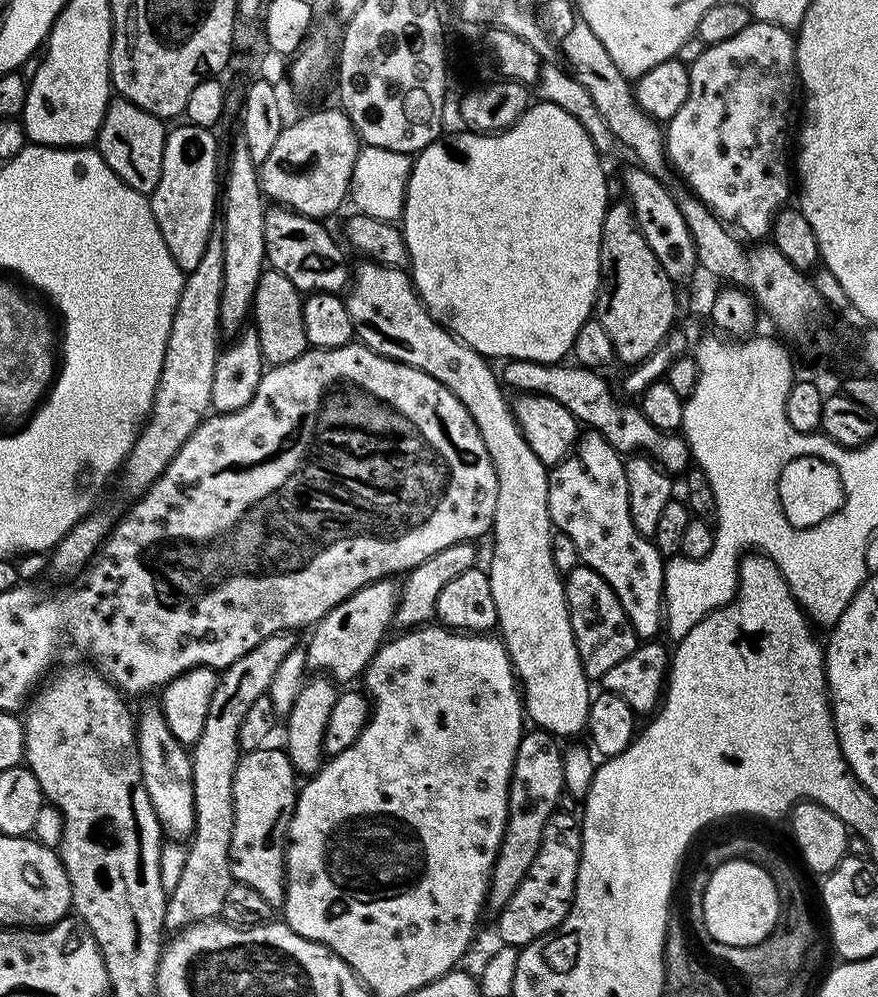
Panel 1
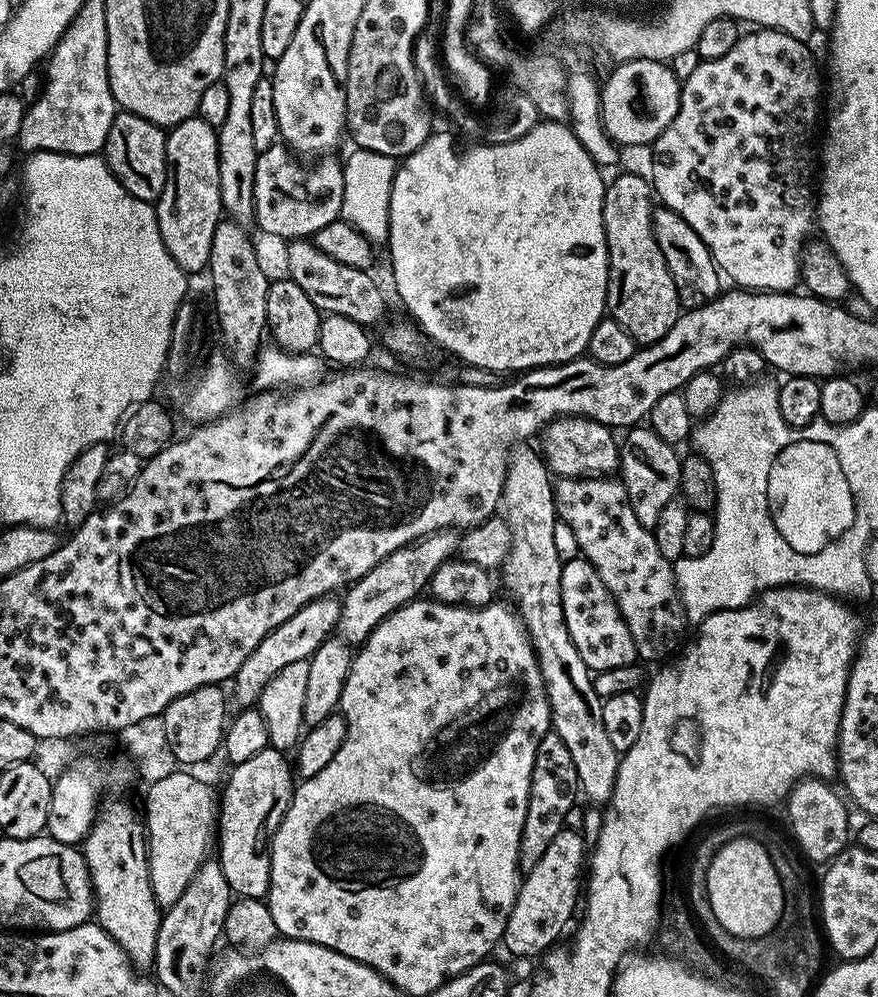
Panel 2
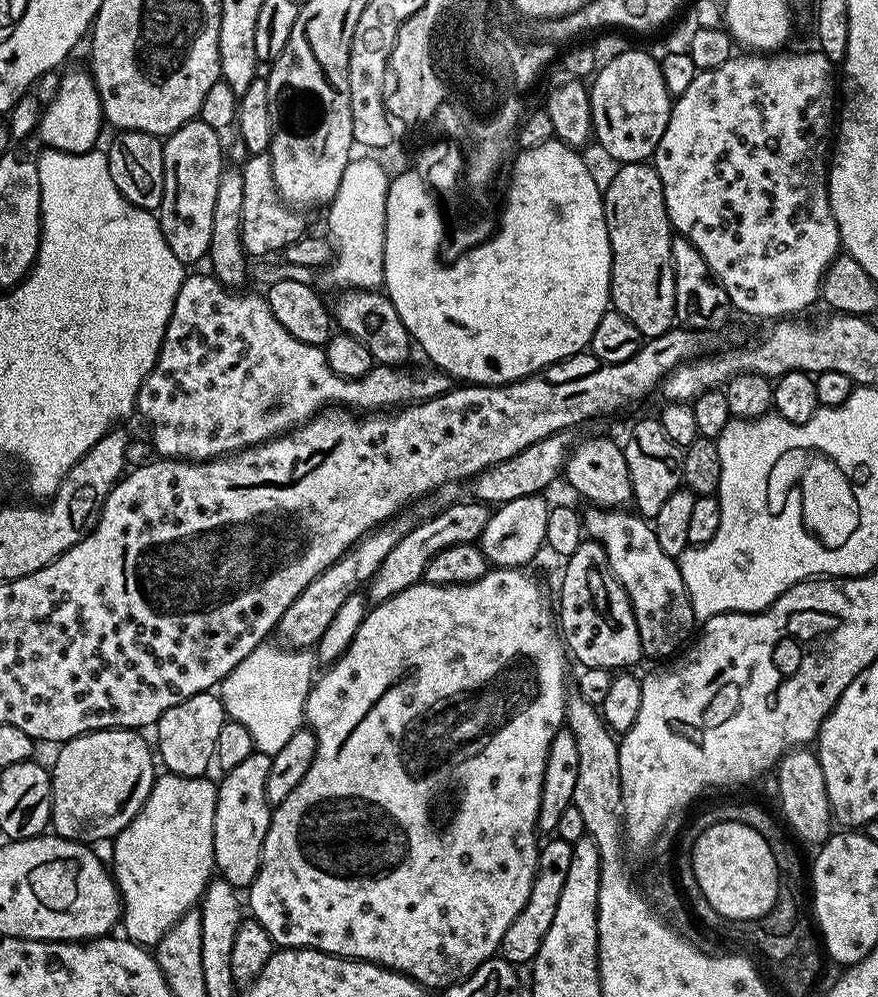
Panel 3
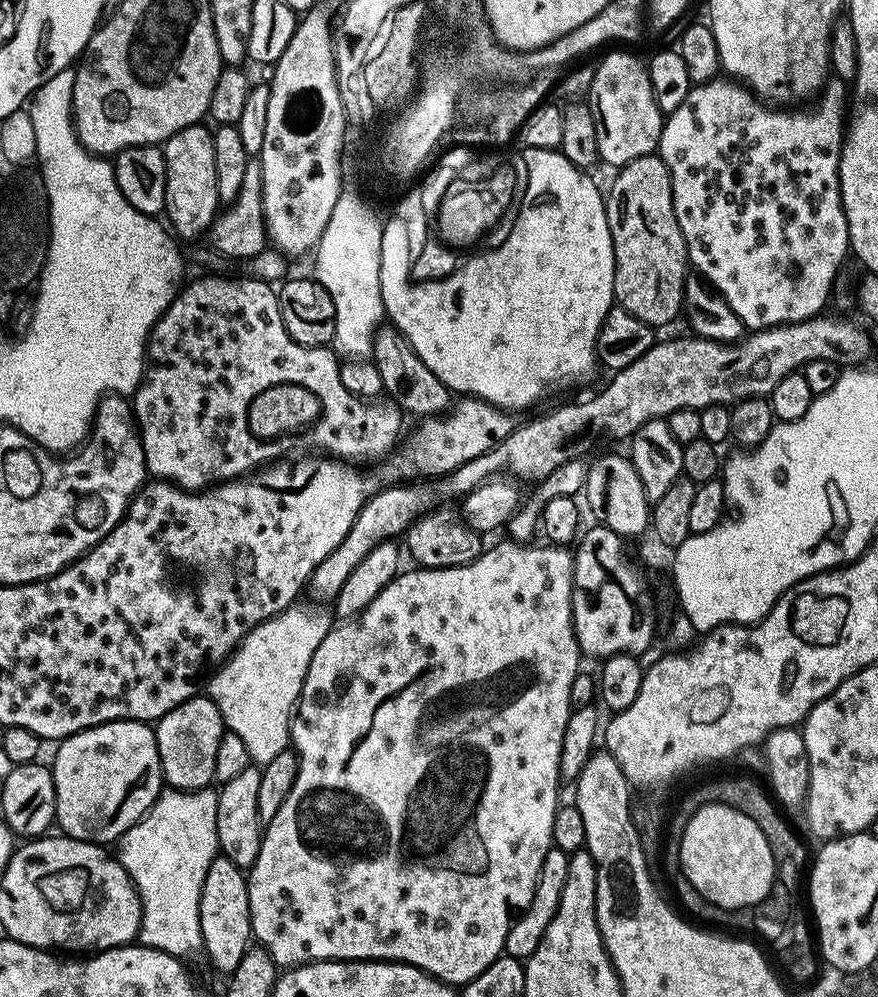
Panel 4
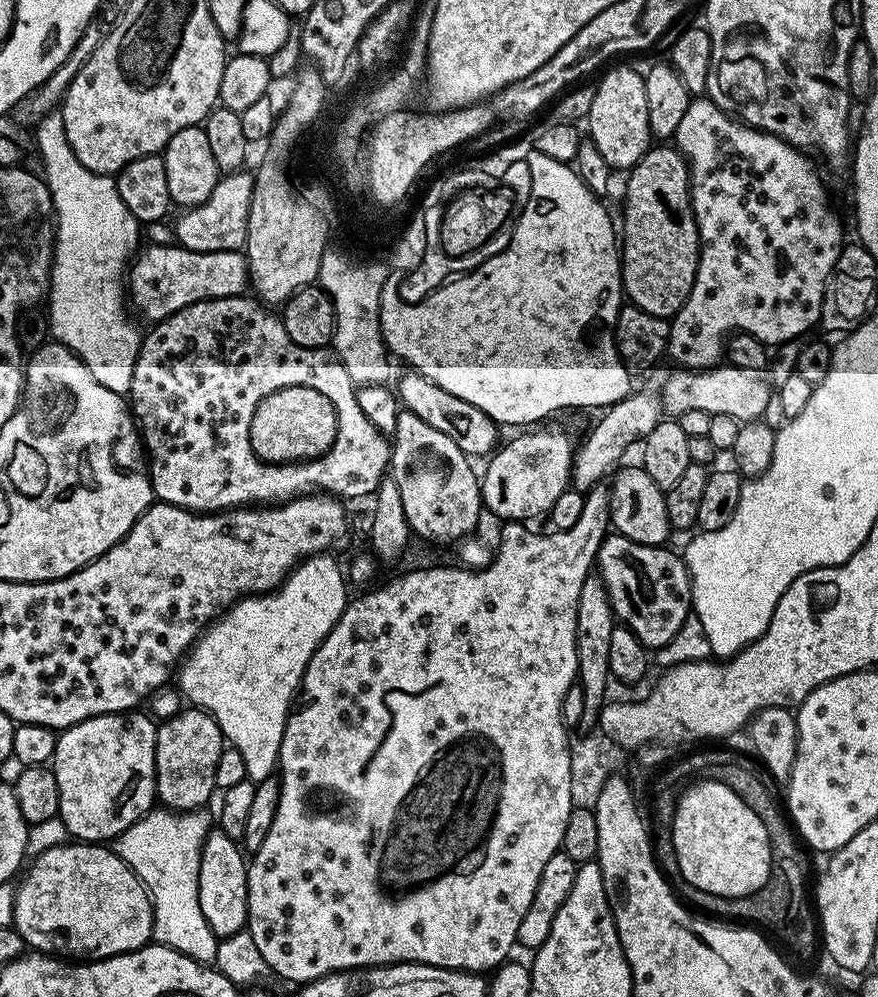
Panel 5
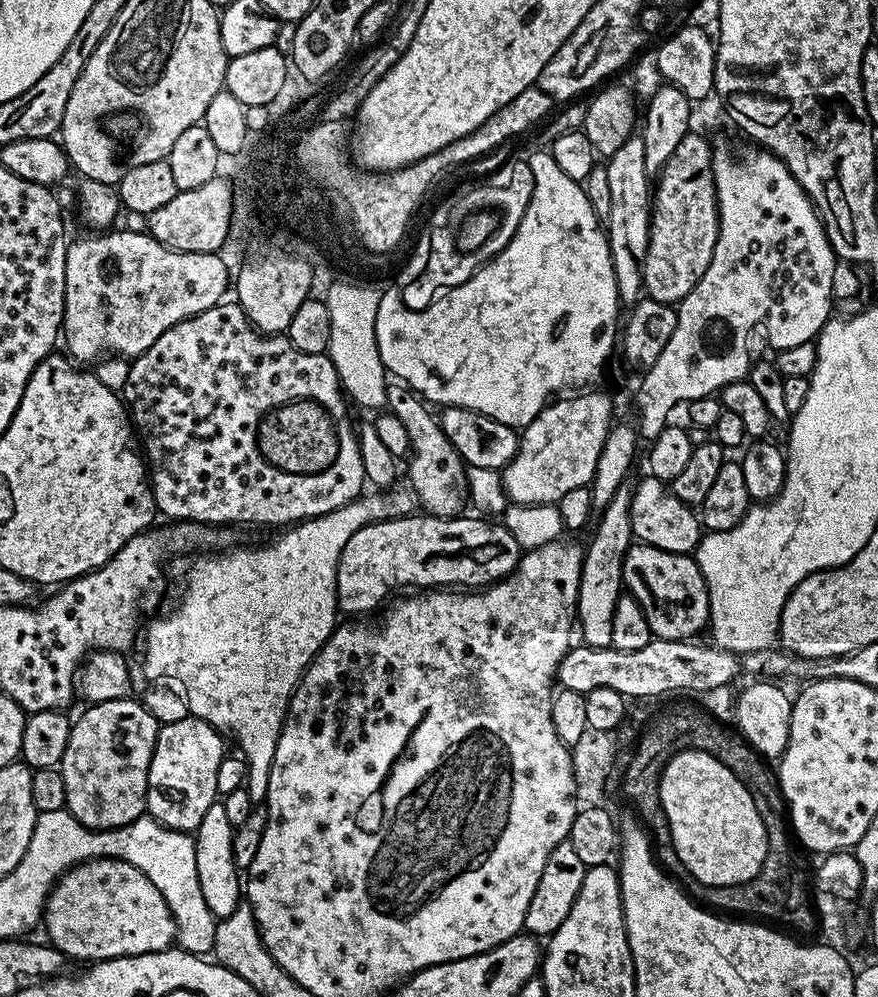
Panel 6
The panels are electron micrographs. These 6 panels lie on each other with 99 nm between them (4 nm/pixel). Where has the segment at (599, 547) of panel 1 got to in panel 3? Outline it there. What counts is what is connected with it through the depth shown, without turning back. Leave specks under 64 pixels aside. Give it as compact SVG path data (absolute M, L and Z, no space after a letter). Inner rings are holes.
M599 506L585 509L582 512L585 533L604 547L610 570L632 603L634 618L638 622L641 653L647 659L649 656L656 660L652 662L664 662L675 657L693 639L698 628L679 563L658 546L651 523L635 511Z

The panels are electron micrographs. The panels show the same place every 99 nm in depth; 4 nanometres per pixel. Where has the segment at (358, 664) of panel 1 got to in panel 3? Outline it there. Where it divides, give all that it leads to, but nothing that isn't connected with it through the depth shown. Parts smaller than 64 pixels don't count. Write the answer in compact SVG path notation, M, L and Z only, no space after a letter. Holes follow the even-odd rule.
M457 502L441 507L441 512L437 516L432 516L429 520L413 523L411 530L382 558L382 566L372 575L371 580L366 585L366 596L369 601L379 602L388 600L394 594L406 590L410 586L421 583L424 578L426 566L442 550L450 546L459 544L476 544L479 541L482 530L486 530L486 522L490 515L489 505L483 502L471 502L464 504Z

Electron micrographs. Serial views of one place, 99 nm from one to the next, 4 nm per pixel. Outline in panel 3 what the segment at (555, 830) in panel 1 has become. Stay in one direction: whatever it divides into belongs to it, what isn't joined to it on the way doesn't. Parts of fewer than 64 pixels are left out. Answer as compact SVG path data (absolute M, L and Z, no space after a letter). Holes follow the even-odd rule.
M552 838L548 845L539 849L536 858L536 877L530 890L530 898L526 906L510 922L510 930L500 943L499 955L517 966L527 965L536 959L542 946L542 938L546 938L546 930L550 930L550 922L554 922L554 910L558 910L558 897L562 894L562 886L566 883L566 873L570 866L572 845L562 839Z

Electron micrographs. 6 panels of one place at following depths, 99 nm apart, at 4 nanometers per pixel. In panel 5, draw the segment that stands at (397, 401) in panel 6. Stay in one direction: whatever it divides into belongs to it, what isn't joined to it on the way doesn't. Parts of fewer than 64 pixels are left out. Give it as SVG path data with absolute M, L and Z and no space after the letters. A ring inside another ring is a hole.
M405 408L399 412L390 447L390 479L402 494L402 510L406 510L411 535L449 546L471 537L480 520L482 501L480 476L472 469L470 457L446 434Z

